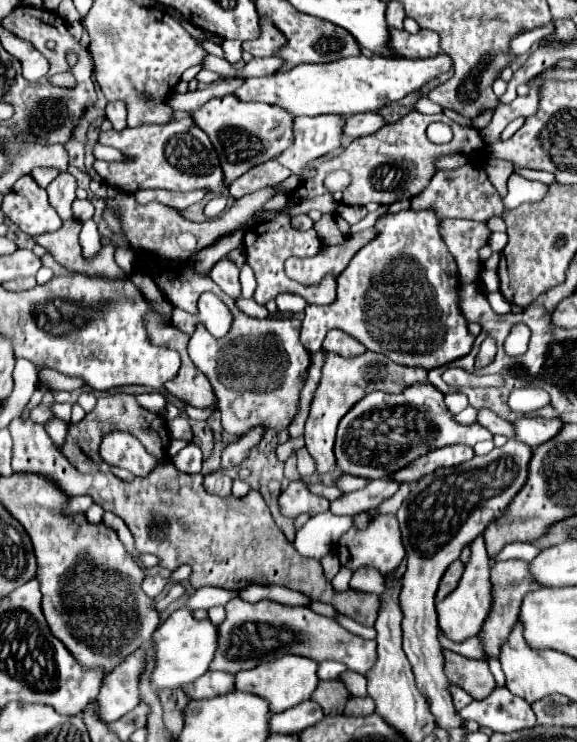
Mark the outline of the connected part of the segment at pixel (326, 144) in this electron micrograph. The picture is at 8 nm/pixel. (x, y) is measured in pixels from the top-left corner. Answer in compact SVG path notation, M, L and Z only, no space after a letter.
M317 115L317 117L295 117L295 143L289 151L281 153L277 161L301 175L305 167L335 151L341 145L345 117L341 115Z

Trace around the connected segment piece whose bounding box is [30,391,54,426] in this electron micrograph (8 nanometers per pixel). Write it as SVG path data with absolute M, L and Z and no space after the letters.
M47 391L41 404L30 411L30 419L32 419L35 423L45 426L45 423L54 416L51 411L53 402L53 393L51 391Z

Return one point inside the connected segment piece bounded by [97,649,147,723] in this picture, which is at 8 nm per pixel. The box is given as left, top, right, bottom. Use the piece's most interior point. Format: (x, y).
(120, 693)

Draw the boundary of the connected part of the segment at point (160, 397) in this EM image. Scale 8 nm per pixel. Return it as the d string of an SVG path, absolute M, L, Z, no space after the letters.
M161 391L141 393L141 395L137 395L137 401L139 401L145 409L149 409L149 411L153 411L153 413L159 413L159 411L167 409L167 397L165 397Z

